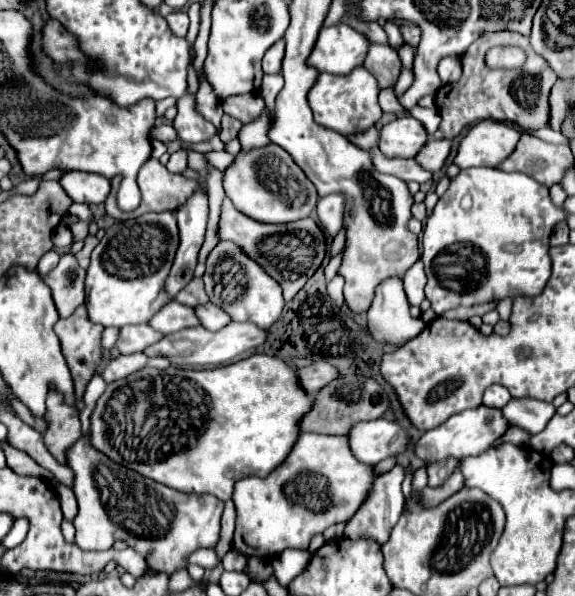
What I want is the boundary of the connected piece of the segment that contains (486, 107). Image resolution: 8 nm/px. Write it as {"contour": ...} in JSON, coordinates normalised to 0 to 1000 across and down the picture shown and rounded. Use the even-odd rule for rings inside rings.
{"contour":[[[864,52],[864,55],[840,55],[812,86],[802,92],[805,126],[798,136],[777,143],[777,159],[760,159],[760,186],[767,193],[767,210],[753,223],[757,233],[791,233],[805,213],[823,210],[840,200],[857,203],[882,203],[903,213],[951,213],[955,200],[955,153],[969,136],[965,119],[951,109],[951,102],[934,92],[923,76],[920,62],[910,62],[892,52]],[[864,76],[896,76],[917,89],[917,102],[903,116],[854,116],[843,109],[843,92],[854,79]]]}

